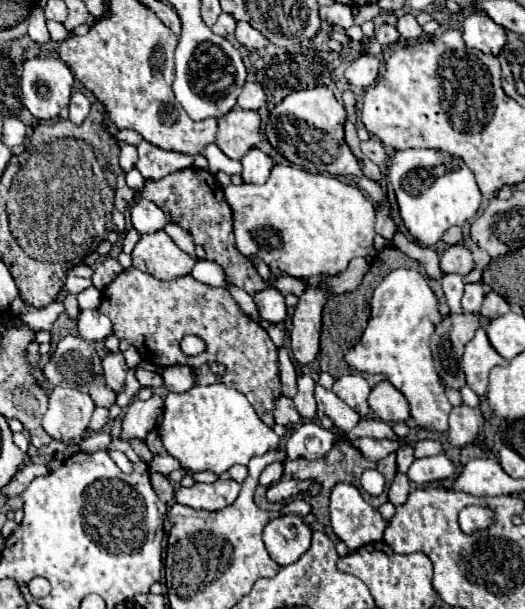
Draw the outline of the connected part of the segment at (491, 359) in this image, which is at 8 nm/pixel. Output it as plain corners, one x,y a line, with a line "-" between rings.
479,327
475,331
475,337
465,345
465,353
463,353
463,371
467,377
467,385
479,395
483,397
487,391
487,377
489,371
495,365
507,365
509,361
503,359
489,343
487,333
483,327

